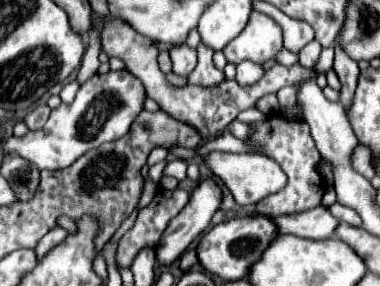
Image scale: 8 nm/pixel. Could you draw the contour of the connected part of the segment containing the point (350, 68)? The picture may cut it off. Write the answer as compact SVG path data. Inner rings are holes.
M334 44L334 48L336 48L334 70L336 70L338 78L340 78L340 90L338 90L340 100L338 100L338 102L340 102L340 104L344 106L344 110L348 112L348 106L352 106L352 94L356 92L356 82L358 82L358 76L360 76L360 68L358 68L358 64L356 64L352 58L348 58L348 56L340 50L338 44Z

